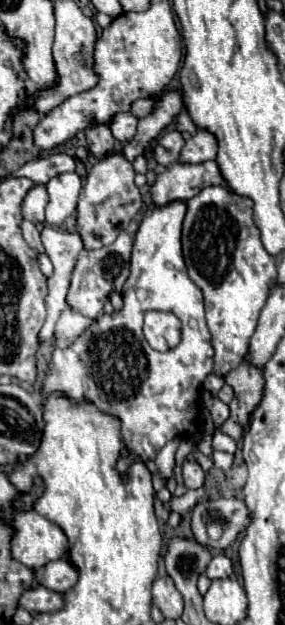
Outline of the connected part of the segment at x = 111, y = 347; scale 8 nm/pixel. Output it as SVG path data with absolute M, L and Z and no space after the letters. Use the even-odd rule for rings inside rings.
M184 201L154 207L144 215L134 237L130 277L122 289L122 311L116 311L110 319L98 319L92 323L68 349L56 349L42 385L42 397L48 393L62 393L76 401L88 399L122 421L122 439L128 447L128 455L118 459L120 473L124 473L136 459L154 459L166 441L176 435L190 435L202 427L198 389L212 373L214 351L204 321L202 291L190 281L182 257L180 233L184 215ZM152 309L172 311L182 321L182 341L178 349L158 353L144 339L144 313Z

